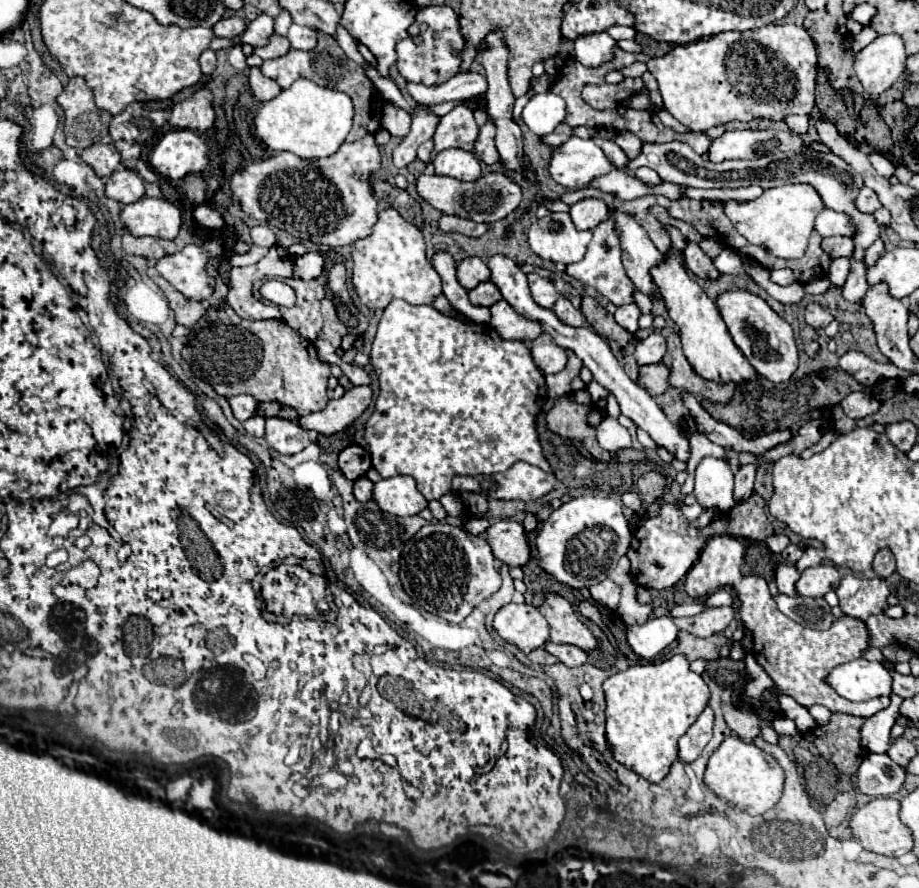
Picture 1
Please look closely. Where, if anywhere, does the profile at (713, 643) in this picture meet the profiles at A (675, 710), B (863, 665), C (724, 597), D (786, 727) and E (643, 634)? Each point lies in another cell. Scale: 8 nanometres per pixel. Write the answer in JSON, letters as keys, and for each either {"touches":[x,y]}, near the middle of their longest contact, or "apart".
{"A":{"touches":[675,654]},"B":"apart","C":"apart","D":"apart","E":{"touches":[676,638]}}

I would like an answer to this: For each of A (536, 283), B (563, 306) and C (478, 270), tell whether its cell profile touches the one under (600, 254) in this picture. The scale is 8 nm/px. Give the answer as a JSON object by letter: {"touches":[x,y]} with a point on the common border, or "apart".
{"A":"apart","B":"apart","C":"apart"}

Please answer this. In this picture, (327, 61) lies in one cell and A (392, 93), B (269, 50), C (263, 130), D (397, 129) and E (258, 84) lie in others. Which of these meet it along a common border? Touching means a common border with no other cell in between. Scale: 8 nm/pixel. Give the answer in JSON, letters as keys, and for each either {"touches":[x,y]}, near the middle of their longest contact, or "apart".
{"A":{"touches":[372,83]},"B":{"touches":[278,56]},"C":{"touches":[332,88]},"D":{"touches":[380,115]},"E":{"touches":[270,78]}}

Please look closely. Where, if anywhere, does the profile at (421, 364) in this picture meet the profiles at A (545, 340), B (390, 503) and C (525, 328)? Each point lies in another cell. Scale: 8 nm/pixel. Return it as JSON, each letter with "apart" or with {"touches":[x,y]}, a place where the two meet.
{"A":{"touches":[534,361]},"B":{"touches":[414,480]},"C":{"touches":[505,338]}}

